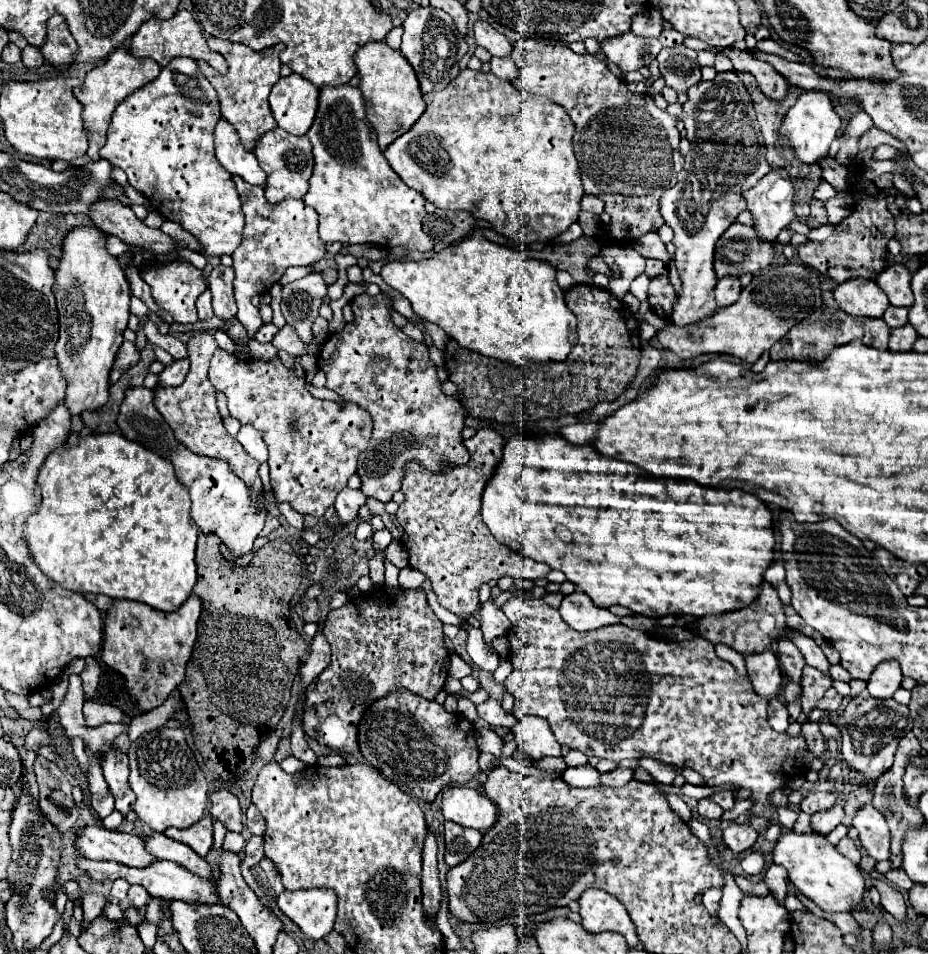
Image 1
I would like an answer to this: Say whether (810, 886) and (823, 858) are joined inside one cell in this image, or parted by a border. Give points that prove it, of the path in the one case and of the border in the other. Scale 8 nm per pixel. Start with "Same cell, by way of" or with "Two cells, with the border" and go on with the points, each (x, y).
Same cell, by way of (815, 889), (816, 863)

